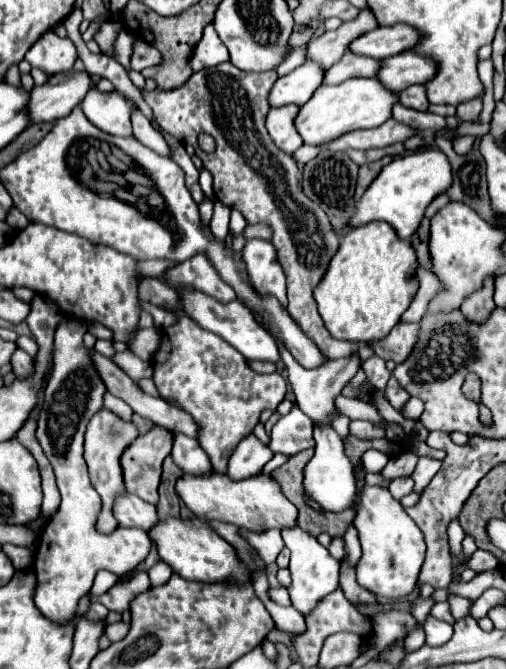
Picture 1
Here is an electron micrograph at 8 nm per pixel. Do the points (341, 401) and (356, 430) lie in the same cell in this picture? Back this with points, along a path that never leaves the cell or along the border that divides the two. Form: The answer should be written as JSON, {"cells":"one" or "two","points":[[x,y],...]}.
{"cells":"two","points":[[351,421],[367,420],[376,424],[376,426],[384,426]]}

